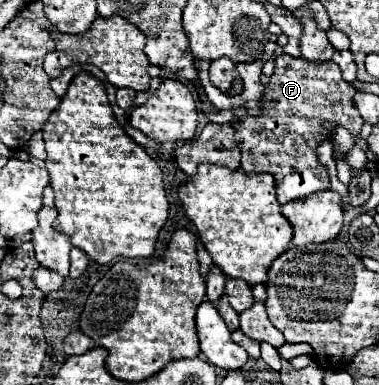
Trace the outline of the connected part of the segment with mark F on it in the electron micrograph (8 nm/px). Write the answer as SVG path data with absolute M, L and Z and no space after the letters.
M281 54L269 84L263 88L261 114L251 116L245 106L233 108L239 116L231 126L235 128L235 140L241 150L241 170L271 172L281 204L329 190L329 172L319 162L317 146L329 140L331 130L337 126L347 128L353 138L361 134L363 118L359 118L359 110L351 102L355 90L351 82L341 78L341 68L335 62L307 62L305 58Z

